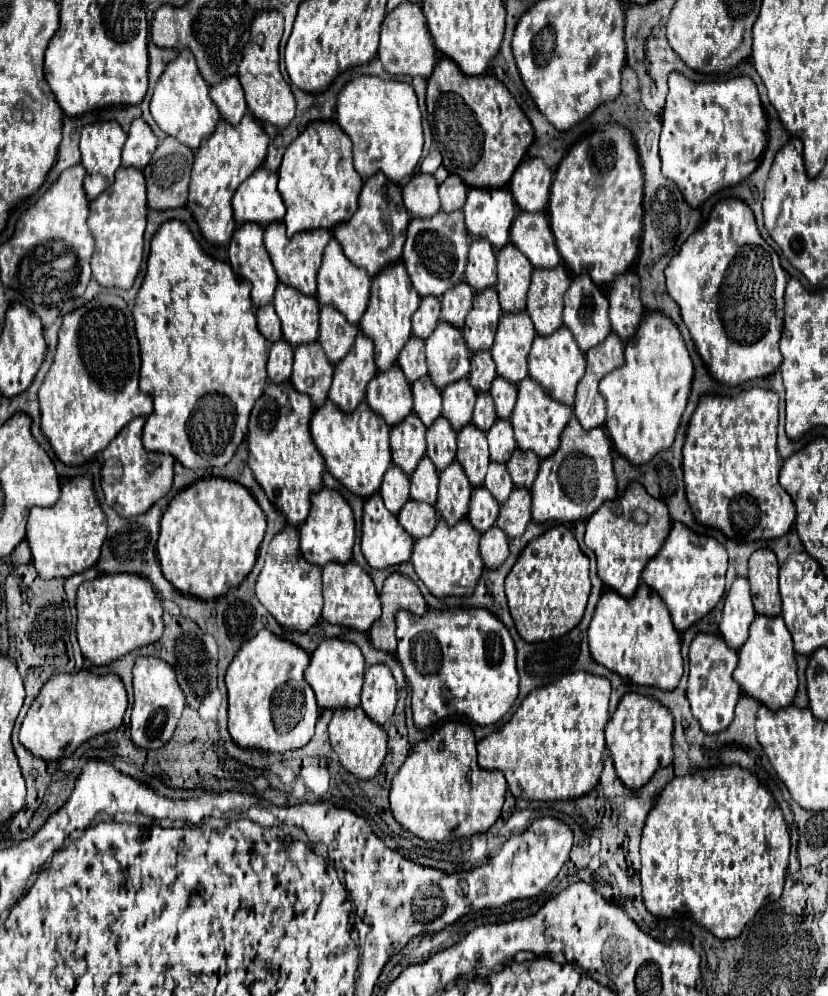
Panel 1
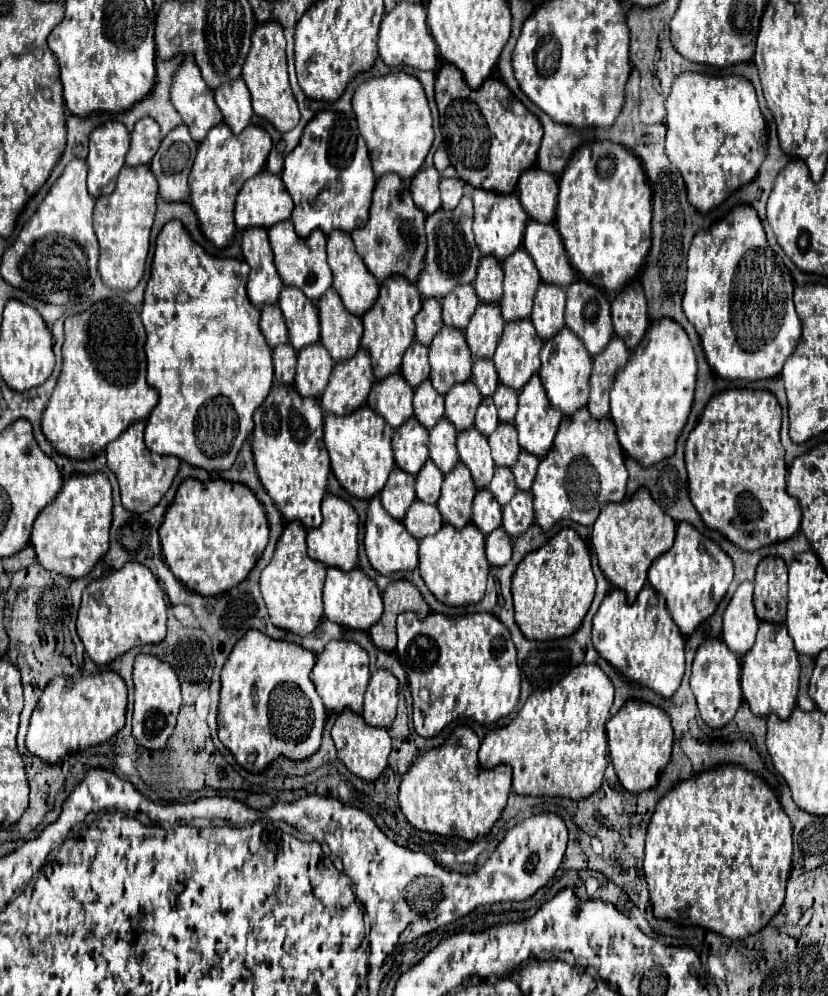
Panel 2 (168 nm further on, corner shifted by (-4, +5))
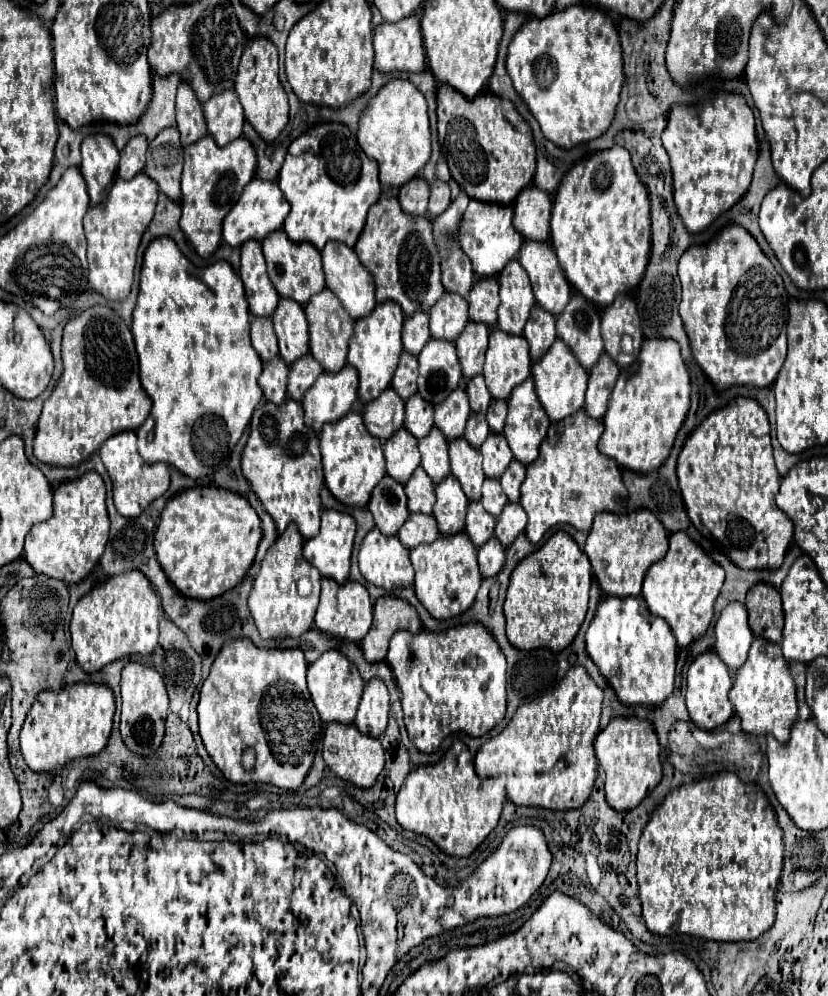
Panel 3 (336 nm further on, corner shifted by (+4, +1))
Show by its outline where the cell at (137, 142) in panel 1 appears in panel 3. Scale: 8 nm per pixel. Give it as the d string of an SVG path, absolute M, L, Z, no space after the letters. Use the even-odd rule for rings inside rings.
M137 135L125 145L121 151L121 163L119 163L119 177L121 179L133 179L137 173L145 167L145 153L147 153L147 141L145 137Z

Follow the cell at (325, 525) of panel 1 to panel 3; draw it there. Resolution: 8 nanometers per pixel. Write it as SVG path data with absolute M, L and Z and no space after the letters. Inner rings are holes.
M323 511L321 531L317 537L305 541L303 557L313 563L323 577L343 585L349 579L353 537L355 521L351 515L339 511Z

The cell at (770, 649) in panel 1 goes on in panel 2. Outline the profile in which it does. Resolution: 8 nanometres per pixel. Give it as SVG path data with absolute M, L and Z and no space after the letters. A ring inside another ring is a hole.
M761 623L757 631L757 641L743 655L741 663L741 689L743 699L757 715L777 713L781 719L789 717L795 707L797 691L799 691L799 653L793 647L793 639L789 637L783 623Z

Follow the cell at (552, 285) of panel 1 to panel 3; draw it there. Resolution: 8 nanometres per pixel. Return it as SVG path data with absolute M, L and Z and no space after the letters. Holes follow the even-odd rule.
M535 305L531 309L529 321L525 325L523 337L529 343L529 353L531 353L533 363L539 361L549 351L553 341L557 339L557 335L555 335L555 317L549 311Z

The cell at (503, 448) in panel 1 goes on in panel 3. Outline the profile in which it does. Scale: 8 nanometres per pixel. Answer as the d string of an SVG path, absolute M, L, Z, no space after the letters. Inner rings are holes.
M489 433L489 437L485 439L479 451L483 455L483 471L491 479L499 479L513 459L507 439L501 433Z

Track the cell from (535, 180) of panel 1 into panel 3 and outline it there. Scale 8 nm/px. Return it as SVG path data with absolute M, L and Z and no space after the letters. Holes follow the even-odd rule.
M535 185L521 191L513 205L513 225L529 241L549 241L549 221L551 221L551 197L541 193Z

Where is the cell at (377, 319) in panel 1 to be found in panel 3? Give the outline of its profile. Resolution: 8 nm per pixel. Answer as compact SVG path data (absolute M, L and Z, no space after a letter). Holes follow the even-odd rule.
M387 301L377 305L367 317L361 317L355 323L355 333L349 341L349 351L347 351L347 363L355 367L359 373L357 397L363 405L377 399L379 393L391 385L391 377L399 363L399 355L403 353L403 343L401 343L403 321L405 321L403 311L395 303Z

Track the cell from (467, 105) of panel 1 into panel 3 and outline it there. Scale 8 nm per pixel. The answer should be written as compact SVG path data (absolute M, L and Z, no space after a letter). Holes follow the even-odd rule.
M441 85L437 91L437 117L445 161L453 179L471 199L511 205L531 185L535 175L533 135L509 99L483 93L469 101L457 89Z

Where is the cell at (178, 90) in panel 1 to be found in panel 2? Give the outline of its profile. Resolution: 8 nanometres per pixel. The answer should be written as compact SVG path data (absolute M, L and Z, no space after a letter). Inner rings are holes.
M187 55L173 75L169 101L177 109L197 143L205 139L211 127L223 121L223 115L213 99L213 91L203 81L193 55Z

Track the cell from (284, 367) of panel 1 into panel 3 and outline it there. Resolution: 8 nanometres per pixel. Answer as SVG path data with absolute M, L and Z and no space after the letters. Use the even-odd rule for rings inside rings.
M275 357L263 367L259 385L267 401L281 405L287 399L287 377L289 377L289 367L285 361L281 361L281 357Z

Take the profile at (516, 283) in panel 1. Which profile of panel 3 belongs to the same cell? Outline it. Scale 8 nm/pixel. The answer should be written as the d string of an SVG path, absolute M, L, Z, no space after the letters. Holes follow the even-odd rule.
M513 259L499 273L497 281L499 281L499 295L501 295L497 327L511 335L523 335L523 327L529 319L529 311L535 305L529 277L521 267L521 263Z

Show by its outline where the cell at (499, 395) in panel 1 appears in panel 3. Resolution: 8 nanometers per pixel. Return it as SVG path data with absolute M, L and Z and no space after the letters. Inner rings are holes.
M493 399L493 405L489 405L487 409L487 423L493 433L503 433L505 415L507 415L507 401Z

